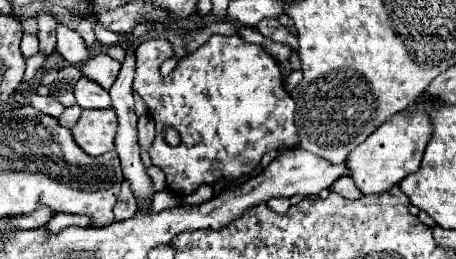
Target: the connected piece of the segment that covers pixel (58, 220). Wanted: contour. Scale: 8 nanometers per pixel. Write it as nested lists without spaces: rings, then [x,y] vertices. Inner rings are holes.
[[[55,214],[55,216],[45,224],[45,228],[47,228],[51,234],[59,234],[61,230],[65,230],[65,228],[69,228],[69,226],[89,226],[87,222],[89,222],[89,220],[87,220],[87,218],[81,218],[81,216]]]

